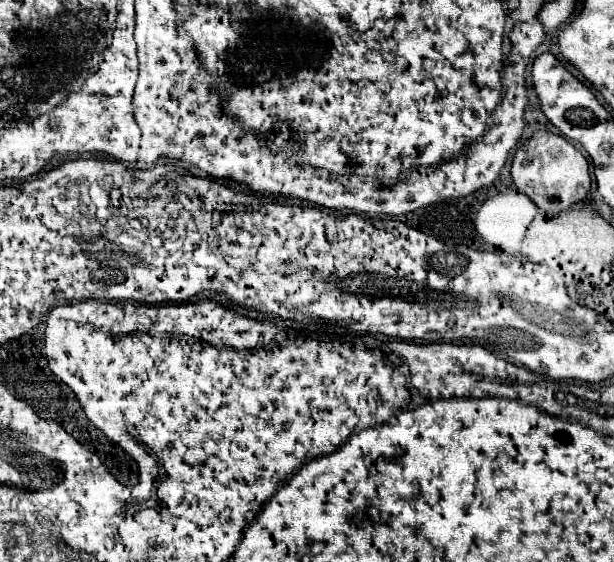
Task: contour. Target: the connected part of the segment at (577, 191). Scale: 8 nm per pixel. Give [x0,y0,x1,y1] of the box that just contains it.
[511,131,589,211]

